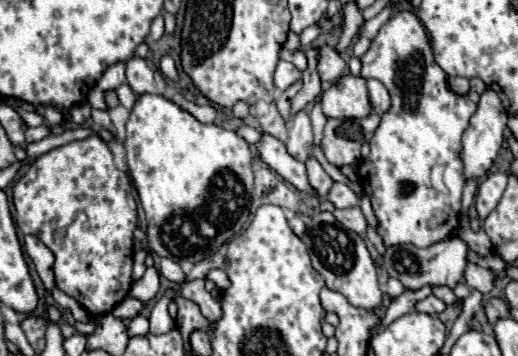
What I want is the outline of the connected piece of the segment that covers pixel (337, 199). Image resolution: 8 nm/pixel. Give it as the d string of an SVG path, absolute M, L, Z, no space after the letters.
M335 182L327 200L335 206L335 208L353 208L359 204L359 198L357 194L347 186L347 184L341 184L341 182Z

